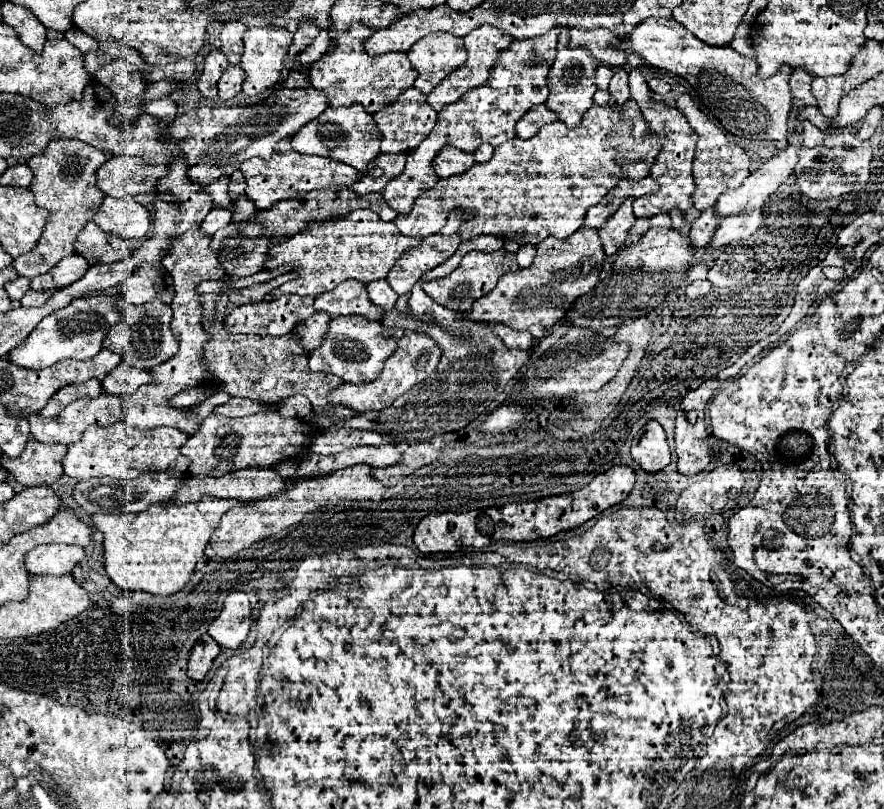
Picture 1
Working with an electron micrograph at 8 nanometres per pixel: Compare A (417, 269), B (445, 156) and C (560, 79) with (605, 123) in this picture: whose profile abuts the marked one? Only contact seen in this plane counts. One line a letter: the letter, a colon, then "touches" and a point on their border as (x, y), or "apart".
A: touches (445, 223)
B: touches (458, 173)
C: touches (579, 122)

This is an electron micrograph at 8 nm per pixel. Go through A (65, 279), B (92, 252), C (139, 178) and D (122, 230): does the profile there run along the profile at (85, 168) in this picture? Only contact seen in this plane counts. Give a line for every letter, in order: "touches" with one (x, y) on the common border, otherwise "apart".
A: touches (53, 266)
B: touches (78, 233)
C: touches (96, 173)
D: touches (97, 207)

